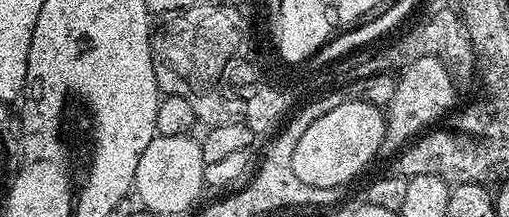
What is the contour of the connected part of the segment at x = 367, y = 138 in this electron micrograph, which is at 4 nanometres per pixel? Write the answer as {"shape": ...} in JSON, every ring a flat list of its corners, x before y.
{"shape":[[347,101,339,104,339,108,331,108,307,132,303,132,299,144,295,148,295,157,291,168,295,168,295,176,303,180,303,184,311,184,315,188,331,188,332,186,344,187,369,161,375,159,381,153,383,136,385,135,385,115,380,105,372,101]]}

